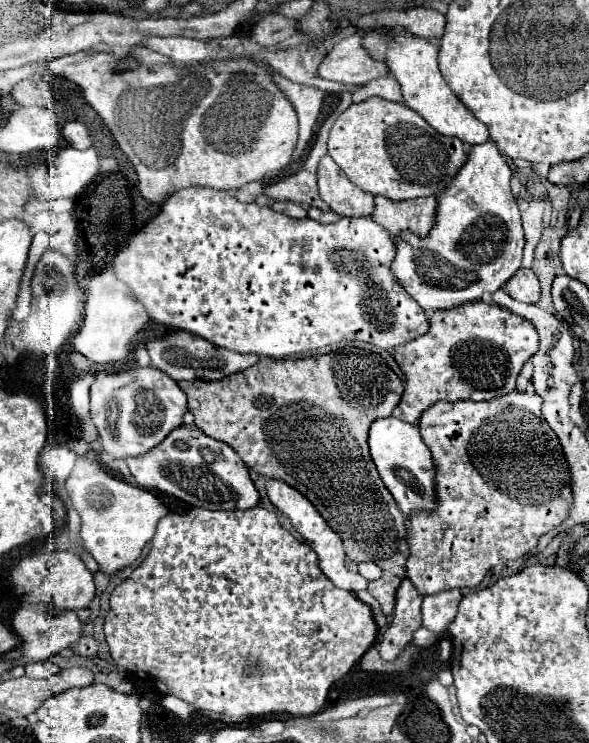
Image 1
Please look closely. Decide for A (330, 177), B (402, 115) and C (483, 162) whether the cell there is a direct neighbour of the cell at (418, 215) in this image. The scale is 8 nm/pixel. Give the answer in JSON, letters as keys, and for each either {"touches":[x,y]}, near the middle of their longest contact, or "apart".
{"A":{"touches":[373,205]},"B":{"touches":[404,199]},"C":{"touches":[431,224]}}

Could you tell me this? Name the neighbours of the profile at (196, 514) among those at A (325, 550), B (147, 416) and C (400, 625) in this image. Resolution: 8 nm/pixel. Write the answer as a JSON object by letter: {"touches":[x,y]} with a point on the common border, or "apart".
{"A":{"touches":[323,572]},"B":"apart","C":{"touches":[375,623]}}

